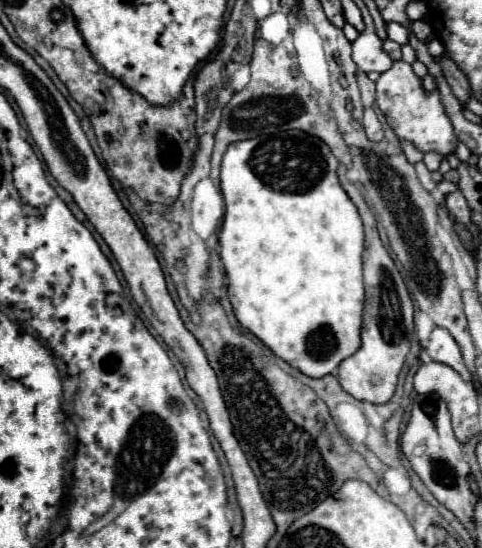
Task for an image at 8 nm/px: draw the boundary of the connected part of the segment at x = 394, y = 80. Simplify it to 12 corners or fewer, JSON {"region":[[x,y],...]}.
{"region":[[385,71],[377,105],[399,139],[453,153],[439,93],[413,71]]}

